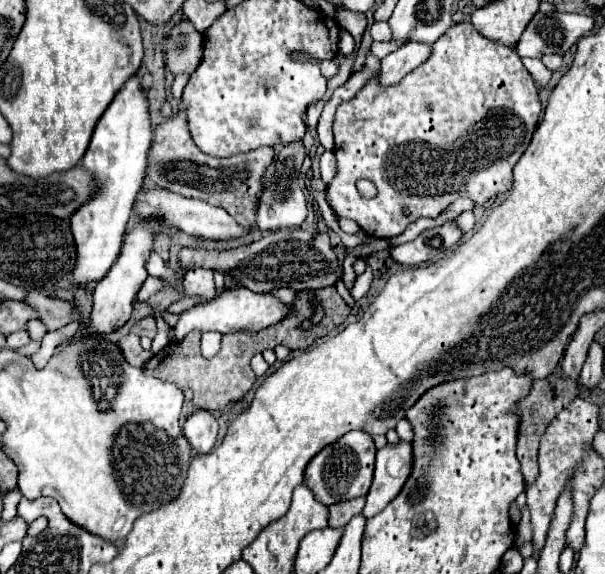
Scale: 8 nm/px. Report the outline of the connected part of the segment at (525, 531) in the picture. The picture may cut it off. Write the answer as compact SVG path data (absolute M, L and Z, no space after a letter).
M523 506L521 508L521 522L517 526L517 542L515 542L515 546L521 546L527 540L531 540L531 514L529 514L529 508Z

